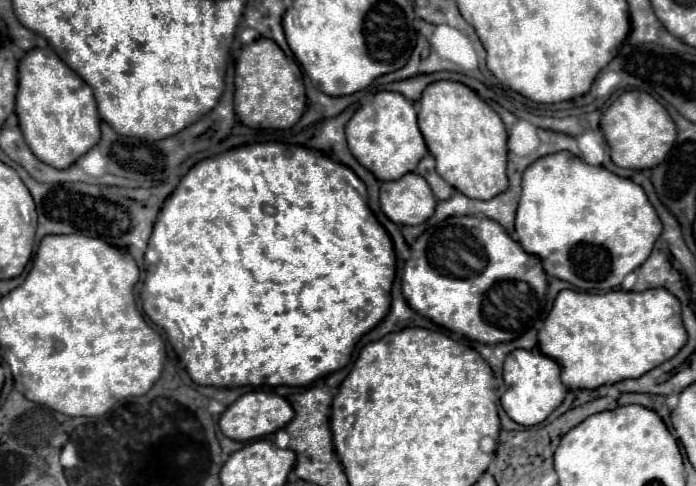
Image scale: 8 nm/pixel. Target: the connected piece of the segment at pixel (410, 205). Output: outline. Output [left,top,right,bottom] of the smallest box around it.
[380,173,436,225]

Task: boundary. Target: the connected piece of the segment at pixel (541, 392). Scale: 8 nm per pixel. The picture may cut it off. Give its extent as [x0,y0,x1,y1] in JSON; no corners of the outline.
[500,349,566,425]

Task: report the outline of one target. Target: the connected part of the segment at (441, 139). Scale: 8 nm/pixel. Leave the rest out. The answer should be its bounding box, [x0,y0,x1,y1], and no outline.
[418,81,508,201]

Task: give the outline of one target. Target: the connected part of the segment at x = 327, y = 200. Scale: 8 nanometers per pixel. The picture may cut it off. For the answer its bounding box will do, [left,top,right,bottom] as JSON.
[142,141,395,387]

